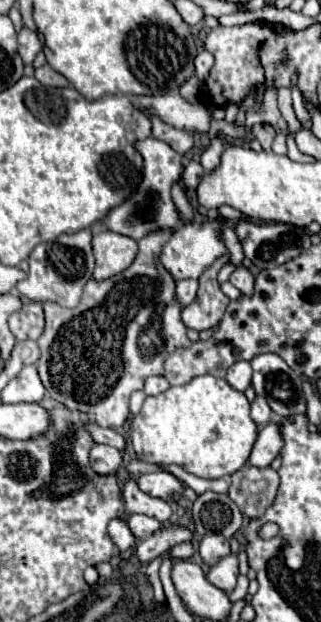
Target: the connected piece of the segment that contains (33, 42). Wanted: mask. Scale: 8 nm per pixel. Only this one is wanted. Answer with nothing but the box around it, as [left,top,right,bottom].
[19,27,41,63]

